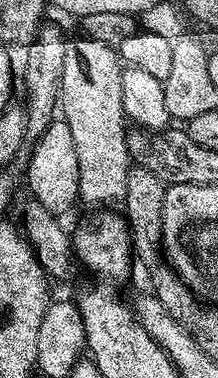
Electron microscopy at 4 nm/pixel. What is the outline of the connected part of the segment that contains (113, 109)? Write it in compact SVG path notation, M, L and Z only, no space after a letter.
M83 36L67 43L58 110L62 121L70 124L74 152L78 152L79 201L92 206L88 208L119 203L126 192L130 159L122 108L122 63L113 47Z

